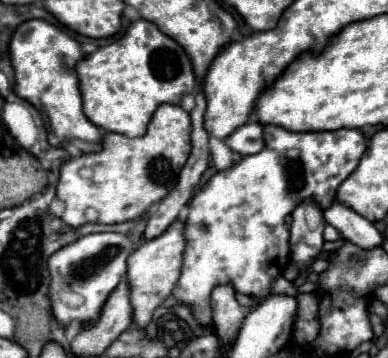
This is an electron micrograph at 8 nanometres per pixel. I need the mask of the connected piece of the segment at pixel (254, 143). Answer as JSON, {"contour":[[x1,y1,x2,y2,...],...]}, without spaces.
{"contour":[[250,121,242,127,238,127,228,139,226,145,240,153,240,155,254,155,260,149,264,149,264,133,262,133,262,125,258,121]]}

